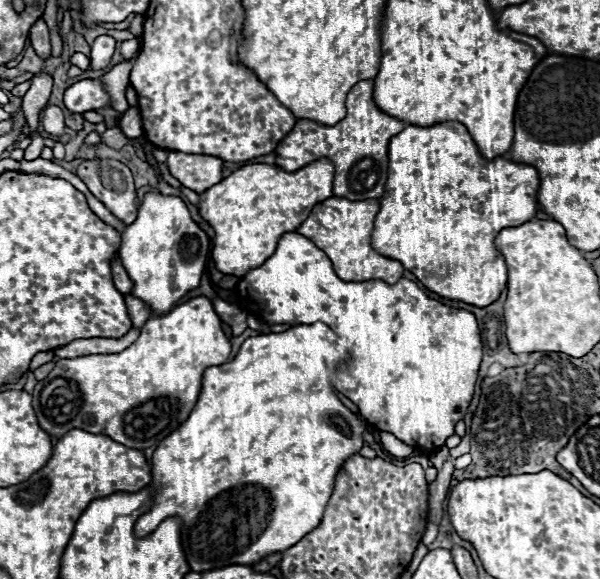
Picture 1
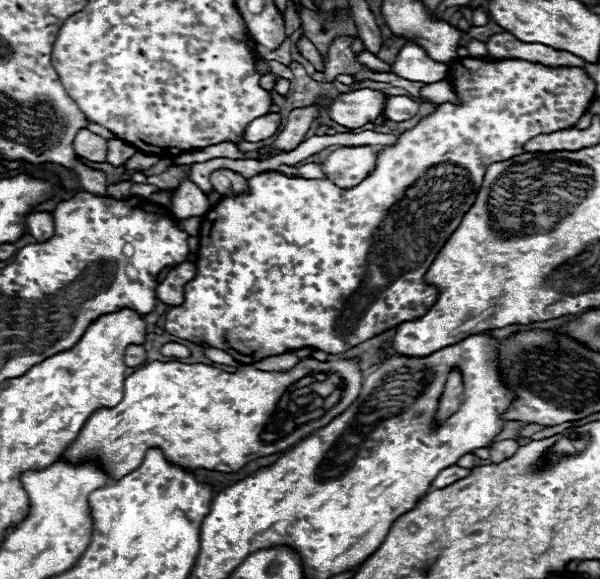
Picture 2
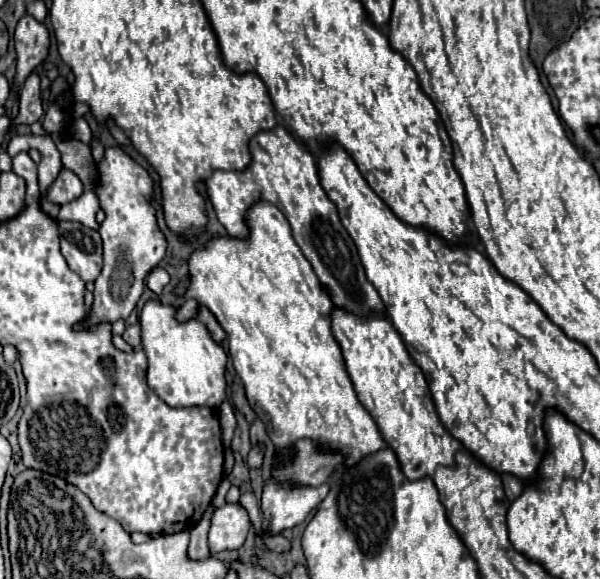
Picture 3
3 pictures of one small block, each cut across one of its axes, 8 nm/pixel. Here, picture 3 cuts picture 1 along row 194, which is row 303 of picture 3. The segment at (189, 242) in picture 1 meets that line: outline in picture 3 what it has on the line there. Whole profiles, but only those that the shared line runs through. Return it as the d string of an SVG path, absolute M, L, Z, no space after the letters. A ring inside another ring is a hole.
M148 300L140 312L140 326L142 326L142 346L148 356L148 384L150 388L174 408L184 406L208 406L218 408L226 400L226 352L212 340L208 328L200 320L176 320L176 306L162 304L160 300Z

